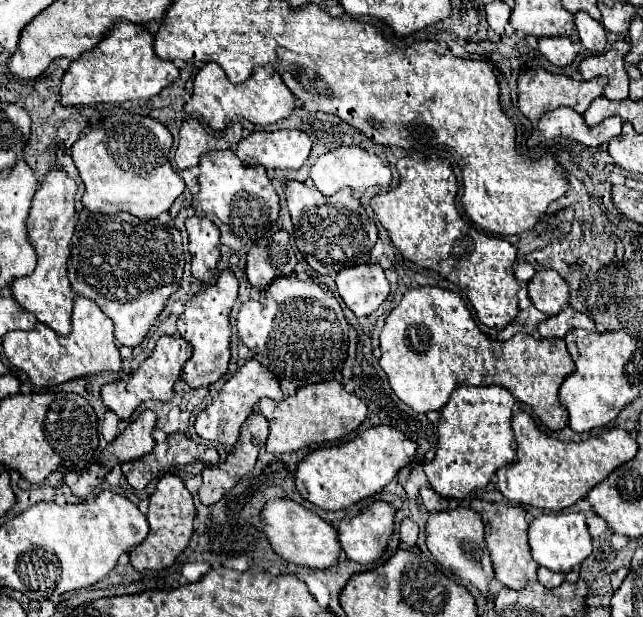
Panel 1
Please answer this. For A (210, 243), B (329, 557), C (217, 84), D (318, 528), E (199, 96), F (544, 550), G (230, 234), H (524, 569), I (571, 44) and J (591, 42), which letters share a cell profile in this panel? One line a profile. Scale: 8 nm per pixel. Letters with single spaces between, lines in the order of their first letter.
A
B D
C E
F
G
H
I
J

